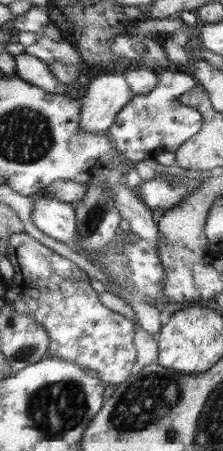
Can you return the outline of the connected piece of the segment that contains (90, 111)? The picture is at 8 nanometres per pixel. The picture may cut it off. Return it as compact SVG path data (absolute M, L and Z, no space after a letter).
M124 74L98 75L81 98L81 129L89 133L108 134L119 112L132 100L133 95Z

